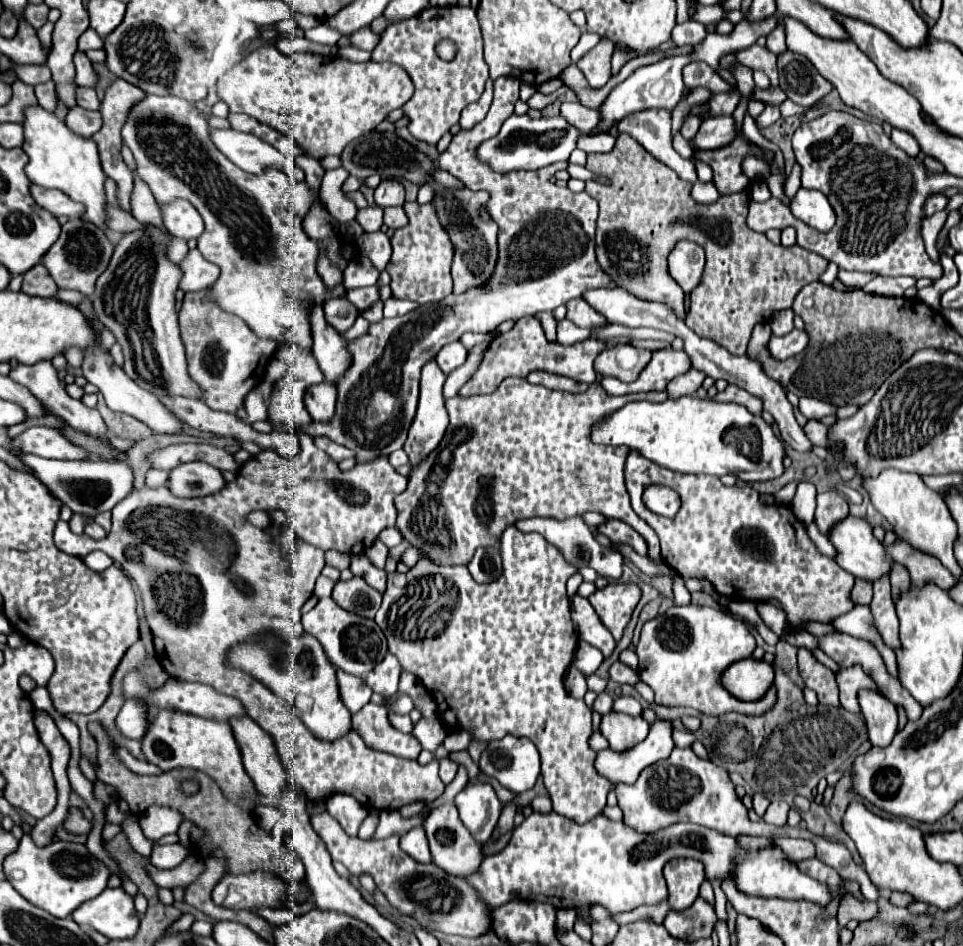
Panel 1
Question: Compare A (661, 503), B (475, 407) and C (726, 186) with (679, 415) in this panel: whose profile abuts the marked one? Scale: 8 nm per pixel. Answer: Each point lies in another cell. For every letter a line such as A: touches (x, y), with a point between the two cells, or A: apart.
A: apart
B: touches (612, 412)
C: apart

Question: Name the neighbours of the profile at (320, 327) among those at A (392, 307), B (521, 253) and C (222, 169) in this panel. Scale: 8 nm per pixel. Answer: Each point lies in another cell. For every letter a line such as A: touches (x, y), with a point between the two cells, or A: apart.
A: apart
B: touches (349, 363)
C: touches (311, 325)

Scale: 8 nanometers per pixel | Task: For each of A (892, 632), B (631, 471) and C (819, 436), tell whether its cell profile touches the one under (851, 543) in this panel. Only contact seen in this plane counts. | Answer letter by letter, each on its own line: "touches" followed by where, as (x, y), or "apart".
A: touches (880, 578)
B: touches (844, 569)
C: apart

